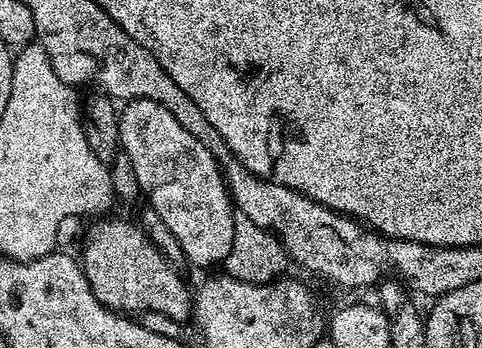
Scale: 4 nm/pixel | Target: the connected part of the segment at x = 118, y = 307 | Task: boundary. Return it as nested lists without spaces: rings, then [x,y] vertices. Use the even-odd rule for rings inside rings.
[[[115,216],[96,220],[81,249],[81,268],[95,298],[120,315],[136,305],[147,313],[160,313],[180,323],[186,322],[186,317],[188,320],[193,313],[193,293],[187,290],[182,275],[175,270],[178,268],[161,255],[134,220],[122,221]]]

